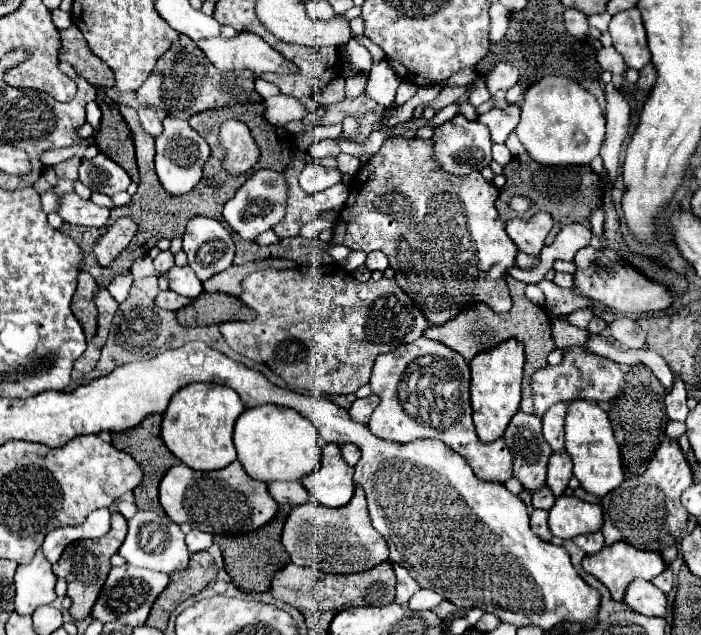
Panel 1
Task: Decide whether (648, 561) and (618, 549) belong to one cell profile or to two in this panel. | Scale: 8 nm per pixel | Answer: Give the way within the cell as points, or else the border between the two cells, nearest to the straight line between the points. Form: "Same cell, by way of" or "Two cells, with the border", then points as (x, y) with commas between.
Same cell, by way of (632, 559)

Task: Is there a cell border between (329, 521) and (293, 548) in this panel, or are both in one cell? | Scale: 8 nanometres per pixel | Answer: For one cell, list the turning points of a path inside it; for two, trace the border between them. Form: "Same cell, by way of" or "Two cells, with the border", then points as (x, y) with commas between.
Same cell, by way of (313, 539)

